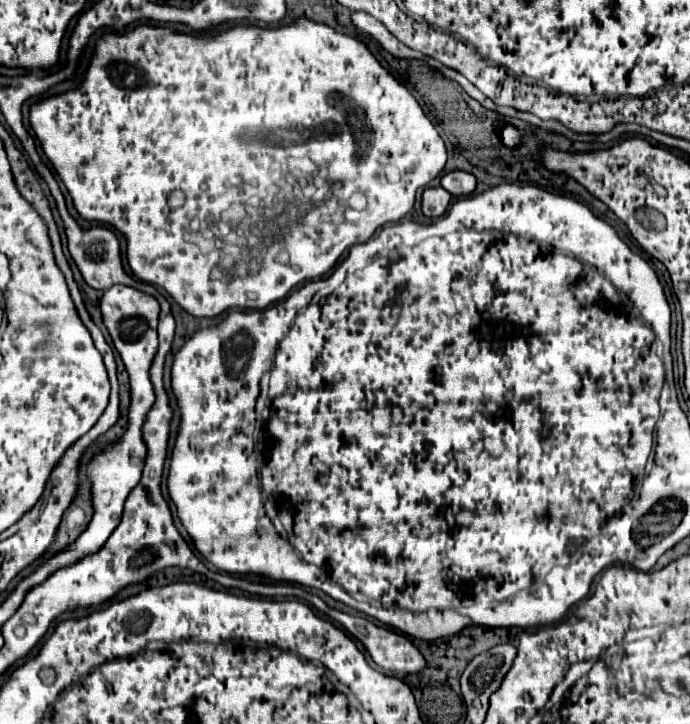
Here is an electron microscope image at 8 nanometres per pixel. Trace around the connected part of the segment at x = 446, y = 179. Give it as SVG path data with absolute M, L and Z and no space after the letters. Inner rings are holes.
M450 171L442 177L442 187L454 197L470 195L476 189L476 177L466 171Z

